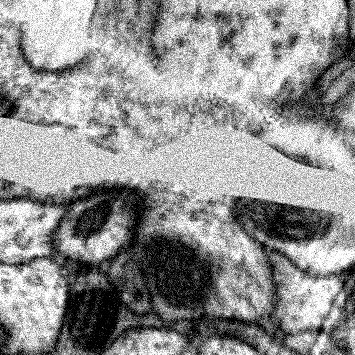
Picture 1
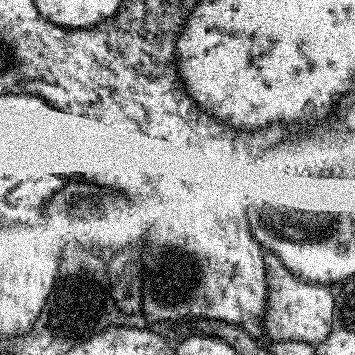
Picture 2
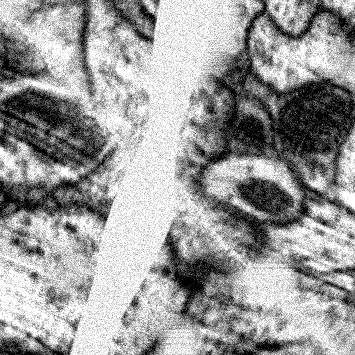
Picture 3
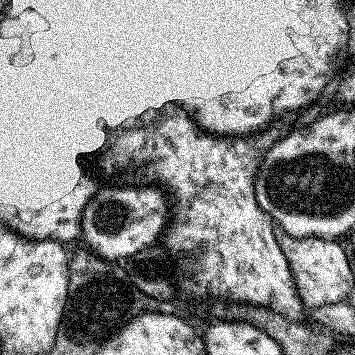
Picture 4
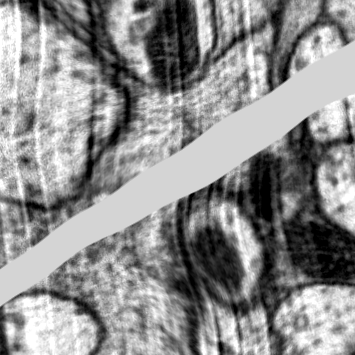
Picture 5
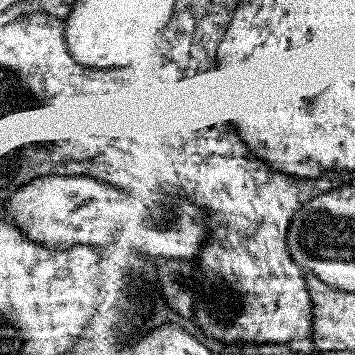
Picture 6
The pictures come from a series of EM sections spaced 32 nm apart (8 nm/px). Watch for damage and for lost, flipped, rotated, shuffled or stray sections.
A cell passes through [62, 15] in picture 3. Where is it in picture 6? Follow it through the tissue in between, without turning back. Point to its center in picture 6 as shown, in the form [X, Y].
[341, 320]

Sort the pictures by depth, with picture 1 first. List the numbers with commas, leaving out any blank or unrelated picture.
1, 2, 6, 5, 4, 3

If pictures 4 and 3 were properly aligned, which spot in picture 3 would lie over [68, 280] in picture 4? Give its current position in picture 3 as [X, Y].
[336, 161]

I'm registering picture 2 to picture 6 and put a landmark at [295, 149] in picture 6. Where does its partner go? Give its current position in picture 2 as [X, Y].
[241, 101]

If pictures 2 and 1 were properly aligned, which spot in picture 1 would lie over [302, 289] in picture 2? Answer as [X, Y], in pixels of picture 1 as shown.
[313, 281]

